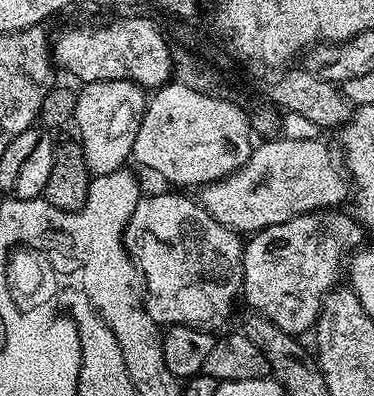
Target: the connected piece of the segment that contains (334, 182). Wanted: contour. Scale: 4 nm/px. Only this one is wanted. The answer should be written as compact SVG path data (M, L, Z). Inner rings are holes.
M276 137L272 143L263 143L260 147L258 144L247 158L245 166L234 171L232 175L225 176L224 179L218 179L198 188L197 201L207 210L209 217L213 217L218 223L236 233L264 231L266 227L284 223L298 215L338 208L343 205L339 203L345 202L346 199L348 202L349 179L337 158L336 152L334 155L322 143L321 139L316 137L309 141L289 141L282 137Z

